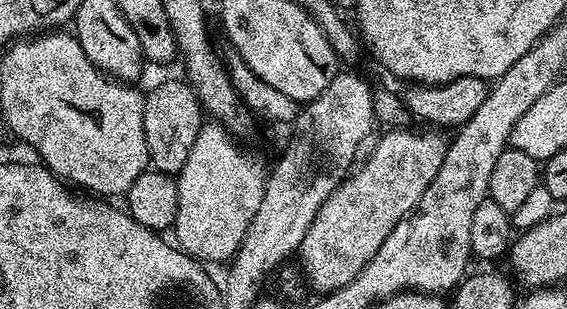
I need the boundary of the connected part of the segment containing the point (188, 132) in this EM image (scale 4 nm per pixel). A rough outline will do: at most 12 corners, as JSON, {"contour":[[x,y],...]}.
{"contour":[[185,79],[145,93],[153,171],[176,174],[204,123]]}

